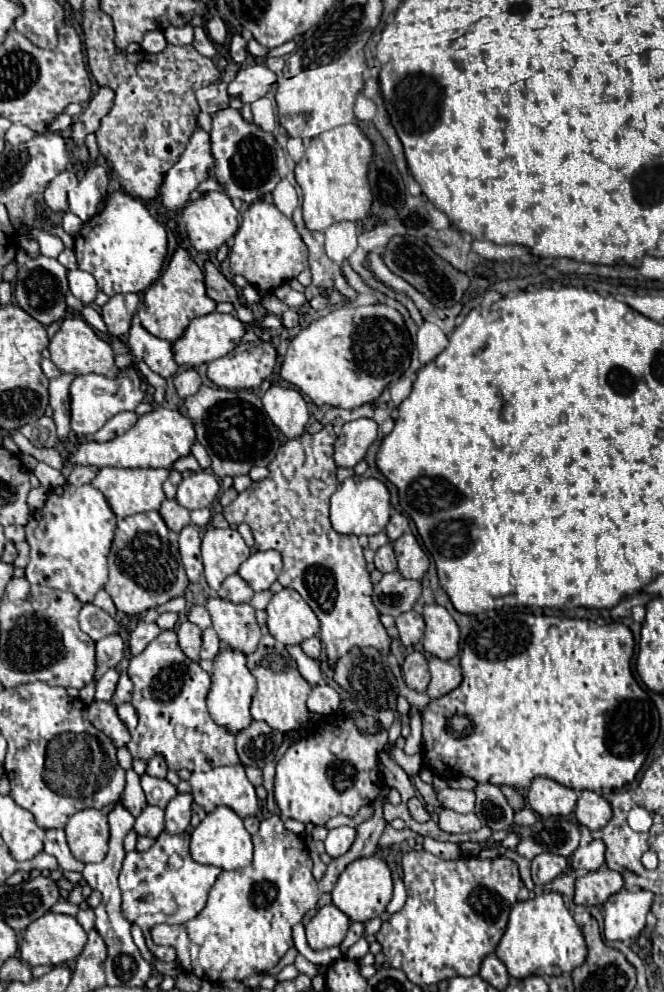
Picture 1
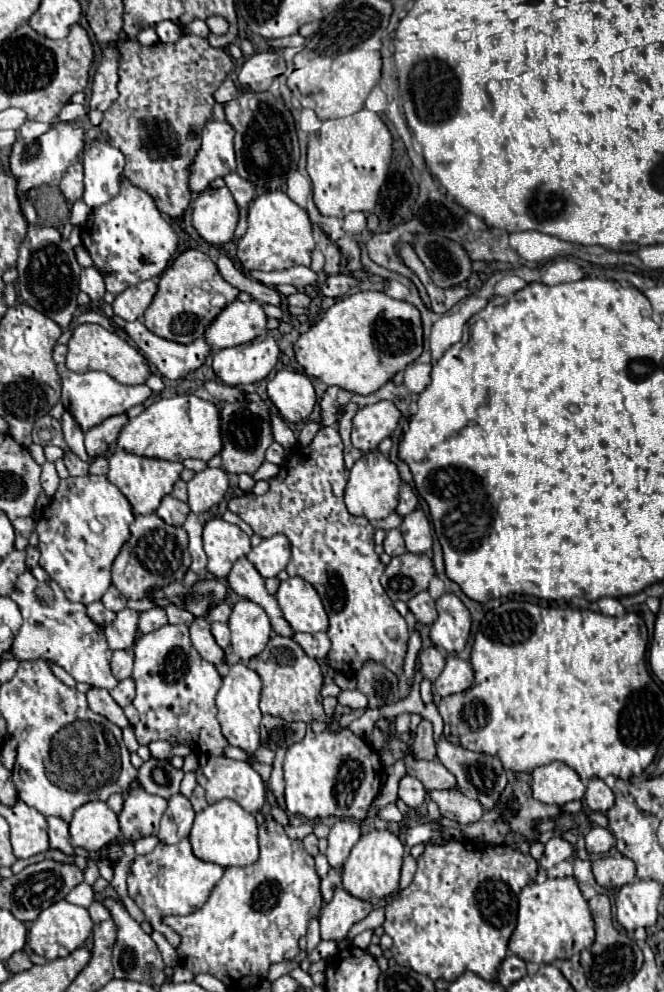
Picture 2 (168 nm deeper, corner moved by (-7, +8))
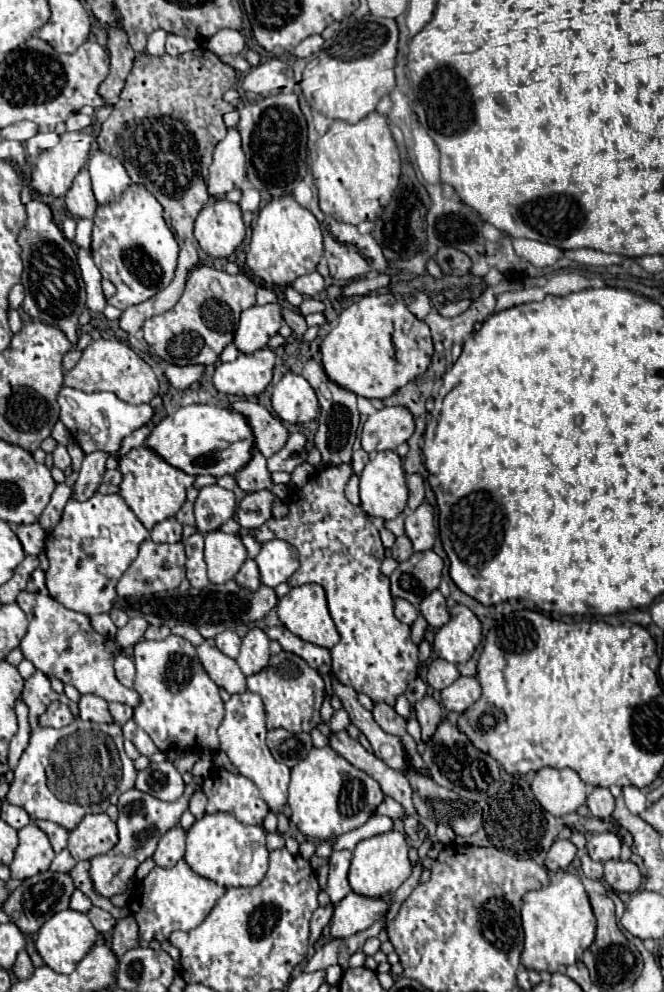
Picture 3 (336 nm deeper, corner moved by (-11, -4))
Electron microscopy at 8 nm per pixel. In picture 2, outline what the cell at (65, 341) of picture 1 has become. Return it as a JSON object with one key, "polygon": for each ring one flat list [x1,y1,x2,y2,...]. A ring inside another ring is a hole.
{"polygon":[[80,324,70,342,68,342,68,354,66,354,66,368,82,374,88,370,102,370,106,374,110,374,114,380,118,380,120,384,144,384,150,376,150,366,146,362,146,358,138,352,138,348,134,348,126,338,98,326,98,324]]}

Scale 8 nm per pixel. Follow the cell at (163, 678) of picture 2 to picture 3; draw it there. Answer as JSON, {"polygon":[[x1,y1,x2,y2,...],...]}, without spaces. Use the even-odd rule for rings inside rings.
{"polygon":[[170,634,166,640,140,640,134,646,136,678,134,690,140,694,140,704,134,708,134,722,154,740,160,752,218,752,218,726,224,718,224,702,220,688,204,672,196,648,182,636]]}

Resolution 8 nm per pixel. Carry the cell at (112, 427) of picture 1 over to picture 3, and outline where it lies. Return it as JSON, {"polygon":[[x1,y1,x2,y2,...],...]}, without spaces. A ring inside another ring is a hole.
{"polygon":[[102,450,86,454,86,458,82,462,80,476,76,480,76,486,72,488,72,494,76,500,88,500,96,492,98,484,102,482,102,476,106,472,108,458,110,458,110,454,102,452]]}

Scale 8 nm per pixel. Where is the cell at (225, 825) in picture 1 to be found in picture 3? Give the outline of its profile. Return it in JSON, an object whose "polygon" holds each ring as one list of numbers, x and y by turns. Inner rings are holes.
{"polygon":[[206,814,202,820,196,820,188,830,184,860,196,874,214,880,224,888,256,886,268,872,266,830,262,826,242,824,232,814]]}

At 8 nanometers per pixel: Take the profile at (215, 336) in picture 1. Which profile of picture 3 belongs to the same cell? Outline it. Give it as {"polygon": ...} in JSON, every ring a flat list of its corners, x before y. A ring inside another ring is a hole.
{"polygon":[[278,304,252,306,240,316,234,334,234,346,242,354,252,354,268,344,268,338,278,332,280,324,282,324,282,316]]}

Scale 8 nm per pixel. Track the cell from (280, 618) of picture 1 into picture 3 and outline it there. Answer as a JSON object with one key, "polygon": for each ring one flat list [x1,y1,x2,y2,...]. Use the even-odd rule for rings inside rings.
{"polygon":[[304,584,304,586,292,588,284,598,280,598,276,610,278,610,280,622,292,634,302,638,304,642,312,642,312,644,318,644,318,646,324,646,324,648,332,648,340,640,338,630,336,630,336,626,330,618,330,612,326,608,326,594,318,584]]}

